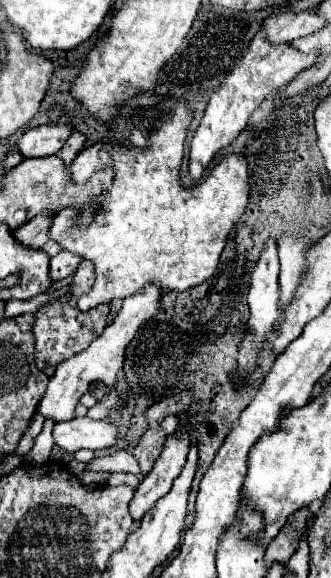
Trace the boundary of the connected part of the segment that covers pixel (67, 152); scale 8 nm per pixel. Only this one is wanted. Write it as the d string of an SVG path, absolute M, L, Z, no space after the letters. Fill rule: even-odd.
M72 132L72 136L66 140L66 144L62 146L62 150L60 150L60 160L64 162L64 166L70 166L72 164L72 160L78 156L78 152L82 150L82 146L84 146L84 134L80 134L80 132Z

